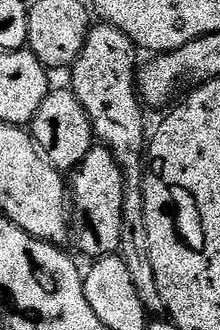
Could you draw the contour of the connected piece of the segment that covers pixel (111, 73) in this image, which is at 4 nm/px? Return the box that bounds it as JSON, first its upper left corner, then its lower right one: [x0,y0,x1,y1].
[70,23,165,314]

